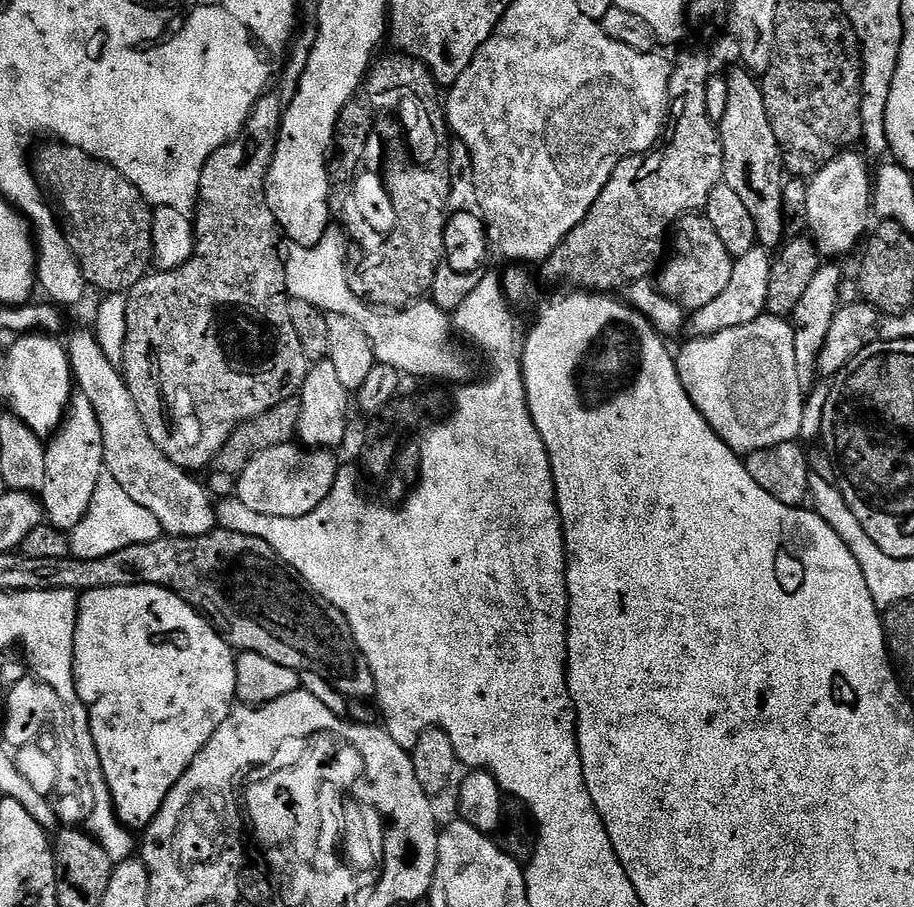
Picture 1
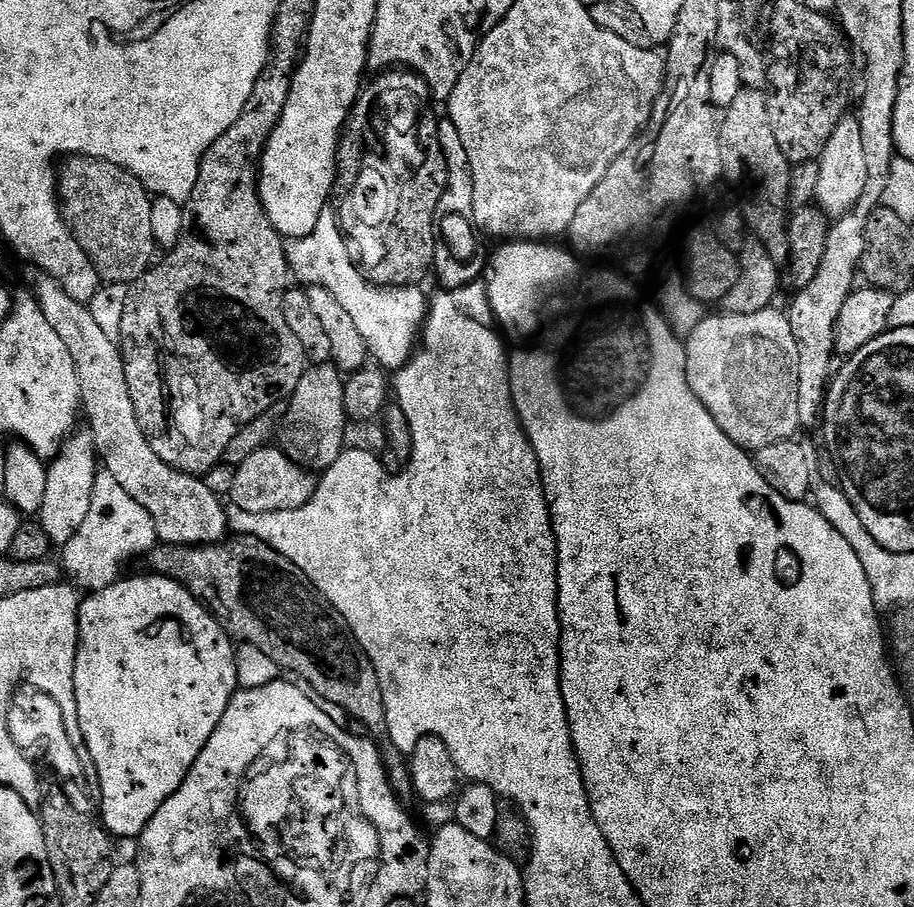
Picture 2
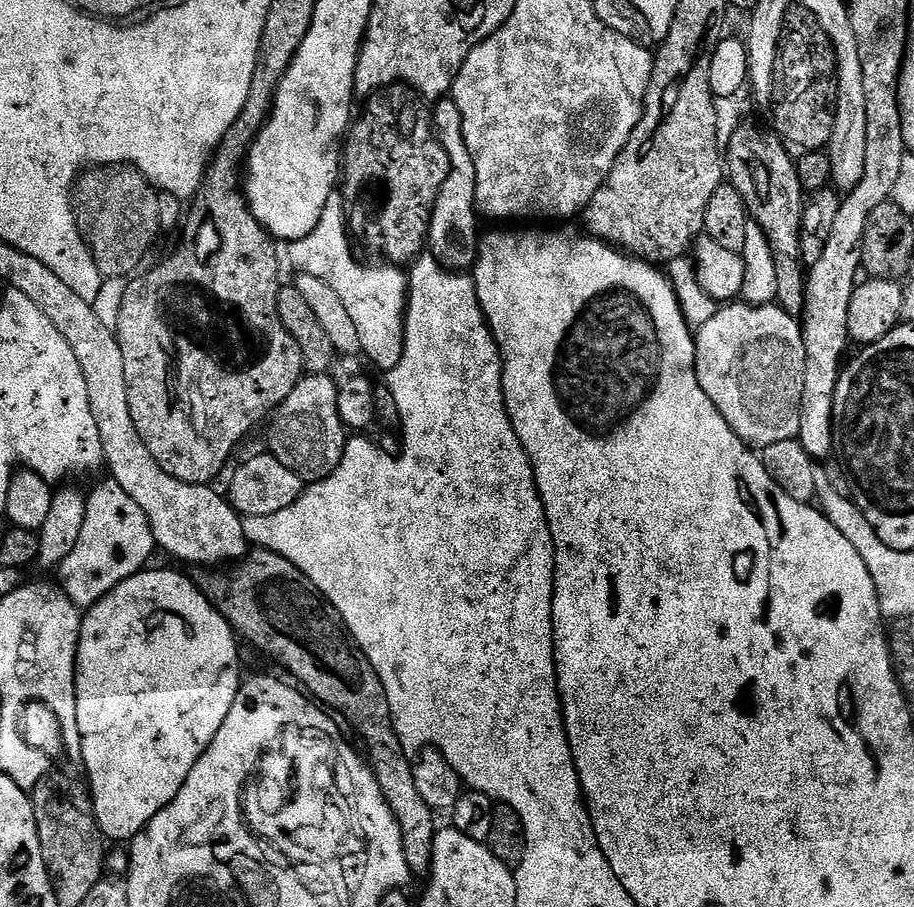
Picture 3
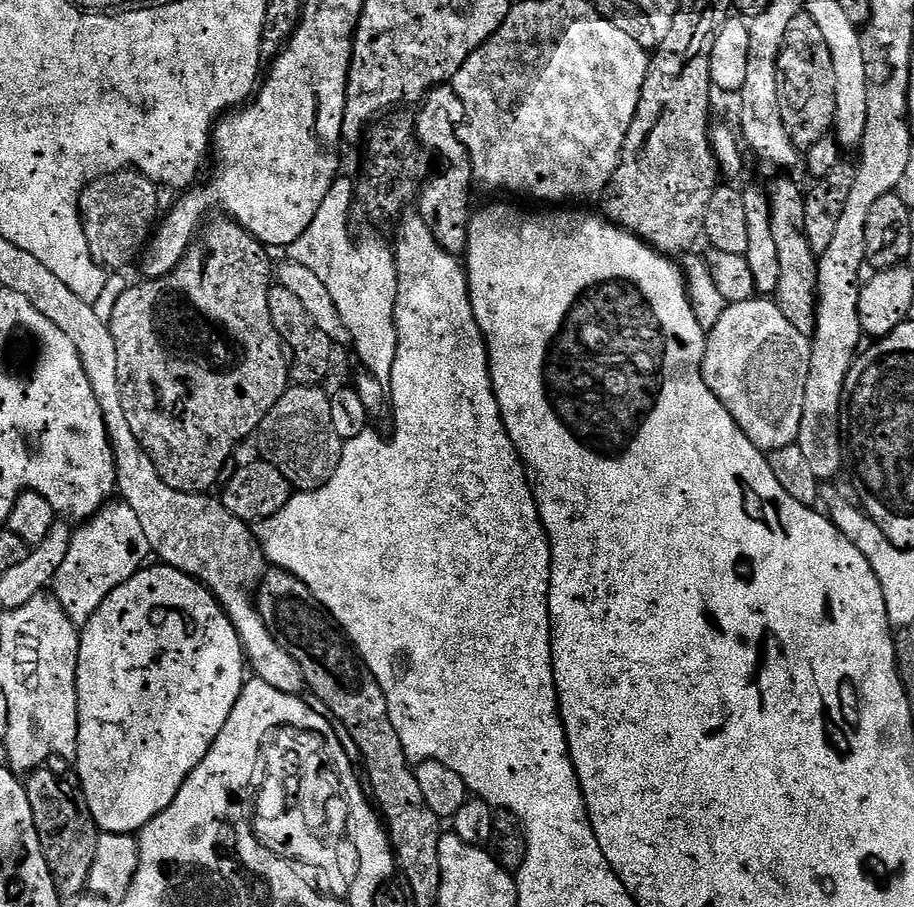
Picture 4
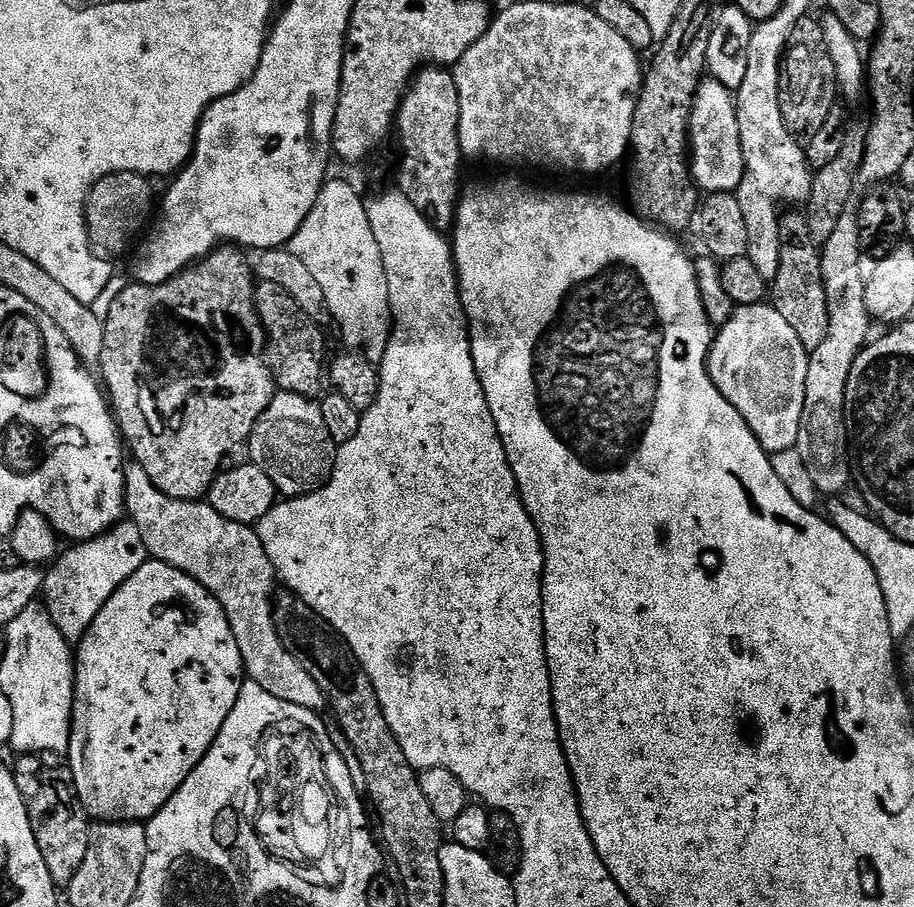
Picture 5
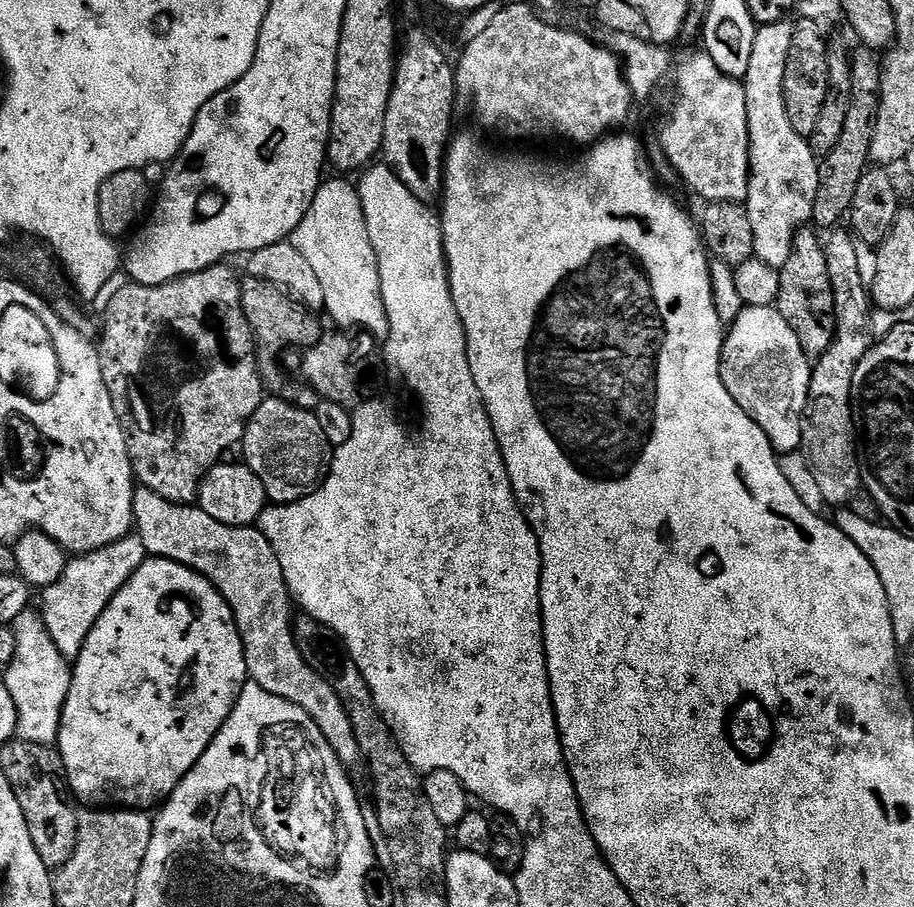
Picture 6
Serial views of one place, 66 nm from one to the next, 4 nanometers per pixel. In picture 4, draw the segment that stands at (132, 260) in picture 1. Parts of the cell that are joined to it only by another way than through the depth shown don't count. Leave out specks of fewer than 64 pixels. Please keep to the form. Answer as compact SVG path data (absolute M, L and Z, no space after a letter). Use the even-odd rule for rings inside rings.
M116 170L110 176L100 176L92 180L80 195L80 221L90 246L90 254L105 270L124 270L132 259L143 253L154 229L158 224L158 201L155 194L157 183L135 170Z

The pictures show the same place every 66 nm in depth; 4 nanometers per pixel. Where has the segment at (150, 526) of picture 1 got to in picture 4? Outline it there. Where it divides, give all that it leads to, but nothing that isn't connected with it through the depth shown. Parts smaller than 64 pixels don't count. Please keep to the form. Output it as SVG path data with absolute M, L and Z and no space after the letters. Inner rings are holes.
M109 502L95 516L83 521L73 531L70 550L66 550L62 566L58 566L58 574L50 585L51 591L70 618L70 622L83 626L115 588L122 586L122 582L126 582L134 573L145 567L147 560L144 559L147 556L150 556L150 549L146 542L146 534L138 522L138 514L134 514L134 510L130 510L130 506L126 503Z

